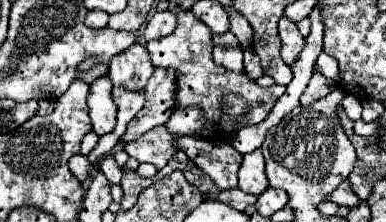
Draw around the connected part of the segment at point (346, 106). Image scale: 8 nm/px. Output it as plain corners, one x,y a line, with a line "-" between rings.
345,95
343,101
341,101
341,107
351,121
361,119
361,101
355,95

